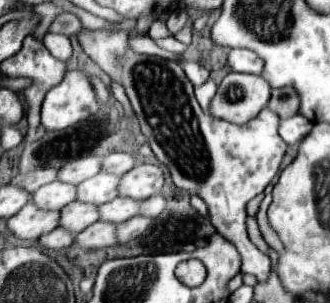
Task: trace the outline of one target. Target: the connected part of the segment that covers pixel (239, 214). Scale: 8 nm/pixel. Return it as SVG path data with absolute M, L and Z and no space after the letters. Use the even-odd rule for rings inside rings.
M87 31L79 33L85 53L113 79L125 85L127 97L139 119L155 157L169 167L179 189L197 193L209 207L209 217L219 235L235 245L241 255L241 273L251 273L259 283L271 275L271 259L261 253L247 237L245 205L263 193L279 171L287 145L277 133L279 115L267 107L249 123L233 125L205 115L195 99L193 85L173 59L159 59L133 53L127 47L125 31ZM127 47L127 51L125 51Z

